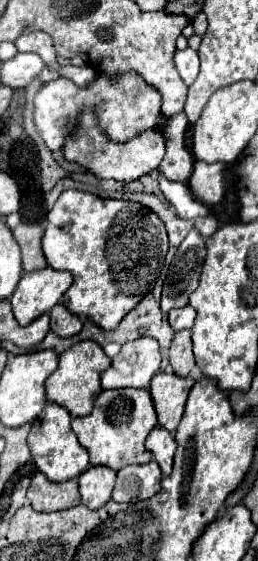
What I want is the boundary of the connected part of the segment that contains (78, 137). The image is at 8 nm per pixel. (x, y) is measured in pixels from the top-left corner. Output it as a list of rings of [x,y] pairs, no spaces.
[[[83,110],[79,114],[77,128],[67,136],[67,142],[61,152],[65,160],[81,164],[97,178],[113,178],[113,180],[131,182],[157,170],[157,166],[161,164],[165,156],[165,138],[157,130],[145,130],[127,142],[111,142],[107,132],[99,126],[95,110]]]

